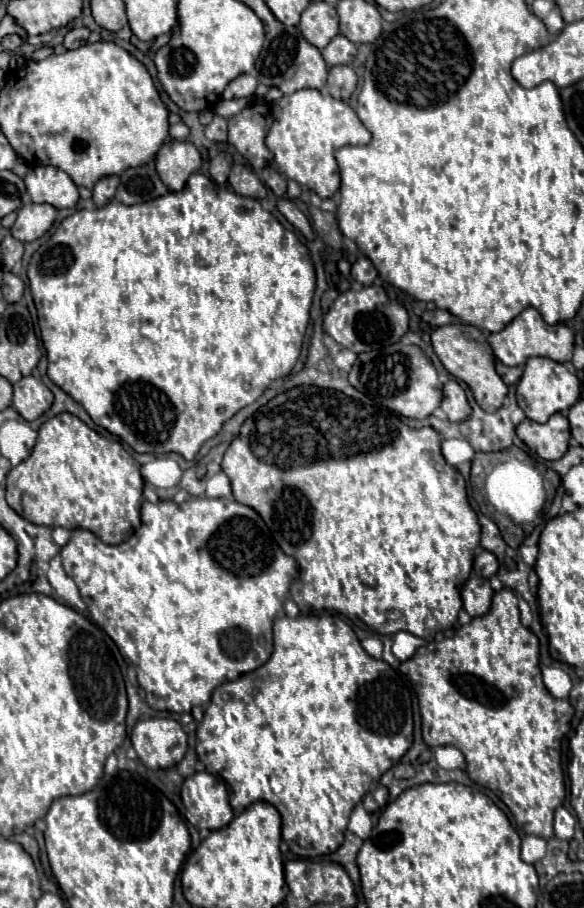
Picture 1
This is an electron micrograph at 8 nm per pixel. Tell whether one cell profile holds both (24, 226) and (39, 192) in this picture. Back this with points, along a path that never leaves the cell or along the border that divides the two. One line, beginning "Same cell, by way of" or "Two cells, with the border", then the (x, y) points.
Two cells, with the border (28, 200), (31, 200), (36, 204), (50, 204), (50, 206), (53, 206), (55, 209), (57, 209), (57, 211)

